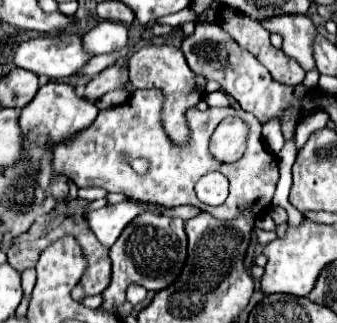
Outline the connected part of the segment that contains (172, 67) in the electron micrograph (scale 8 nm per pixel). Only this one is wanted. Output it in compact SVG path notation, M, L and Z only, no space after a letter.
M144 44L142 48L138 48L136 54L130 56L128 60L128 76L129 84L133 90L143 88L160 88L164 92L164 114L162 114L162 122L166 128L166 134L178 142L184 144L186 142L186 120L184 120L184 112L186 108L196 106L202 98L204 98L204 88L206 88L206 78L196 76L188 64L186 58L182 54L180 48L174 46L164 46L164 44Z

